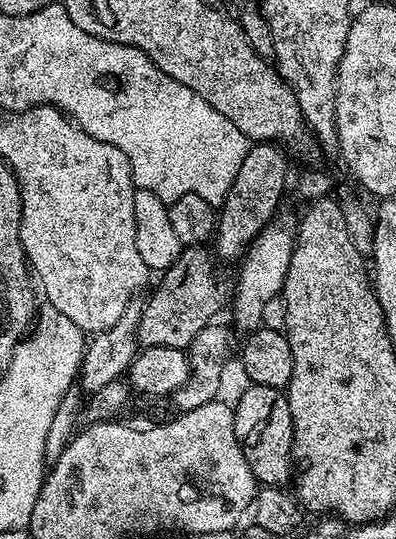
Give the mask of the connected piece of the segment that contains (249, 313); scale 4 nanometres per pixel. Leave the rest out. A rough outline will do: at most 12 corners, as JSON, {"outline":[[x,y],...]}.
{"outline":[[263,227],[240,259],[234,319],[261,324],[281,295],[295,232]]}

